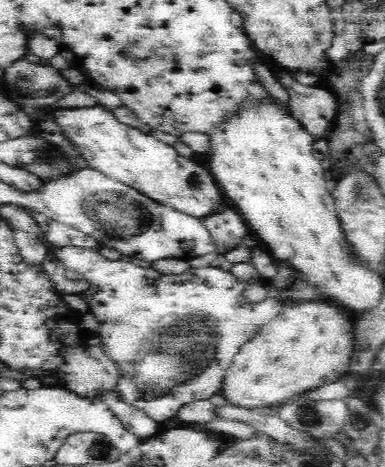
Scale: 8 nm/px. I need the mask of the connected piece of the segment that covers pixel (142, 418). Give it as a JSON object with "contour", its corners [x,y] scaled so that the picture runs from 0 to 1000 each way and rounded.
{"contour":[[[304,835],[275,844],[268,854],[288,872],[288,878],[296,878],[296,884],[325,910],[330,923],[356,931],[356,938],[366,944],[397,936],[421,916],[408,901],[397,901],[397,897],[371,887],[371,882],[356,880],[356,876],[322,863],[309,852]]]}

